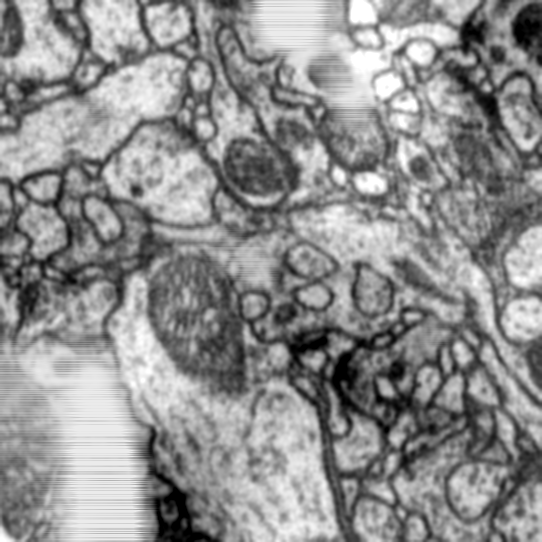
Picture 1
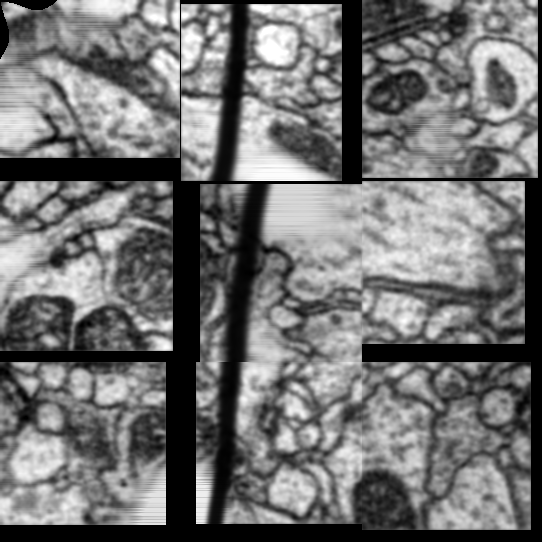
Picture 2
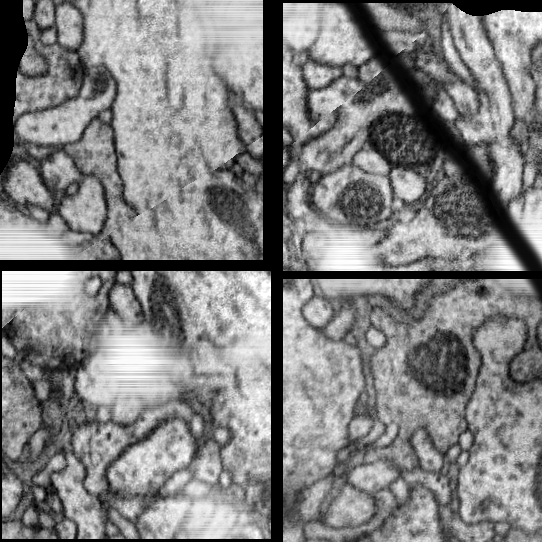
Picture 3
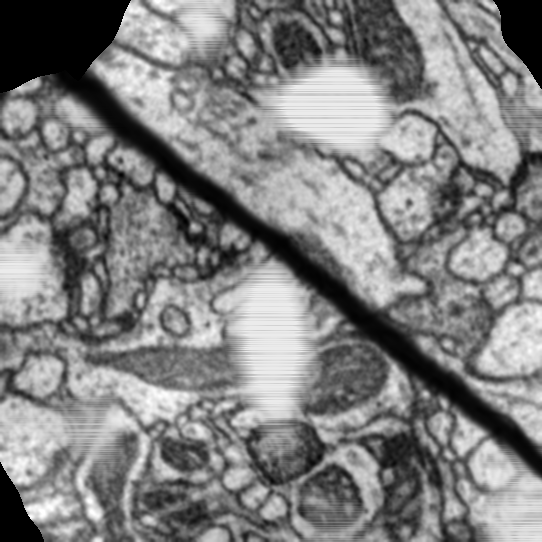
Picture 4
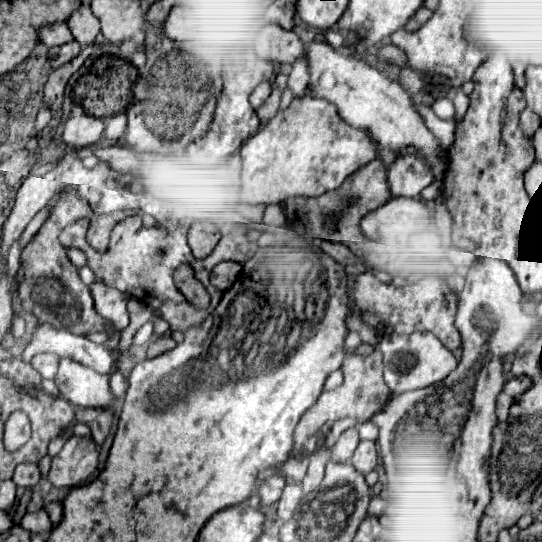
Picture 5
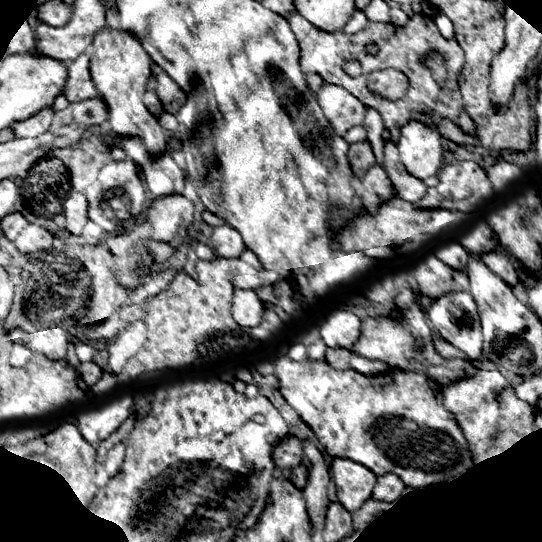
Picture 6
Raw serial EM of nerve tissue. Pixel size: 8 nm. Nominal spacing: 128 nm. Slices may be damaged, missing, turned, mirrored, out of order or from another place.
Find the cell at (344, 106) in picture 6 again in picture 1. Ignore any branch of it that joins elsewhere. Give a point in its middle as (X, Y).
(75, 312)

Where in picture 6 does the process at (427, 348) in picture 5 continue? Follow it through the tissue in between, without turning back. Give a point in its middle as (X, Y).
(419, 147)

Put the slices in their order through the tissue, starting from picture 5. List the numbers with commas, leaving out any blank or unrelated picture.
5, 1, 4, 2, 3, 6

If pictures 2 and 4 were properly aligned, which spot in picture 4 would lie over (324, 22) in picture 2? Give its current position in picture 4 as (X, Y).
(407, 84)

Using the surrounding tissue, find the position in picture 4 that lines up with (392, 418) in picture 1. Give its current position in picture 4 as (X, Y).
(111, 220)

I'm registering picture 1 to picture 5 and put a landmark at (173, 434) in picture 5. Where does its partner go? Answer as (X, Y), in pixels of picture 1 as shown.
(278, 472)

